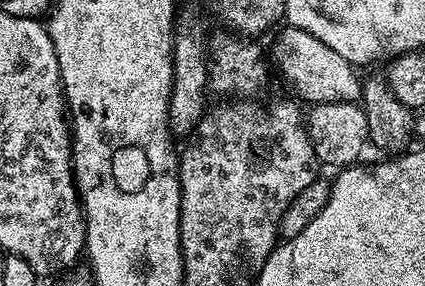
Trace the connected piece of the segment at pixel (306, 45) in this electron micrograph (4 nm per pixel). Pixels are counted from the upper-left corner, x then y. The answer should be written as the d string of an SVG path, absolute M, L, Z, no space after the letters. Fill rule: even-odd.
M286 26L283 29L273 47L273 57L286 83L301 98L311 105L325 102L355 103L362 98L362 80L357 77L358 72L349 61L300 28Z

